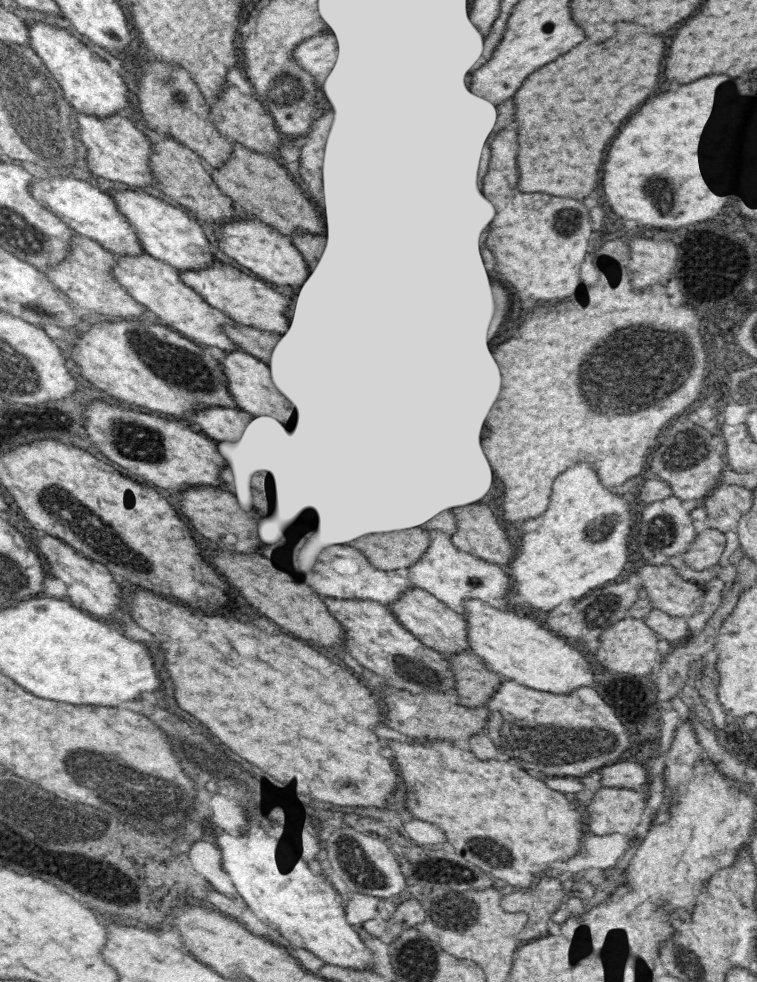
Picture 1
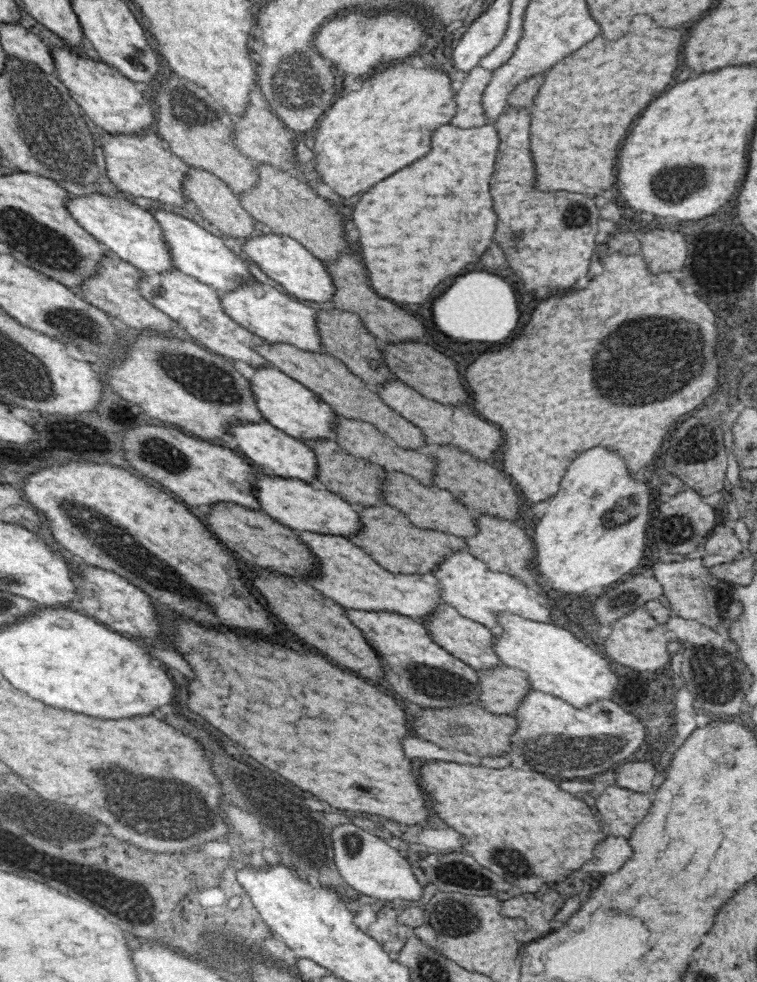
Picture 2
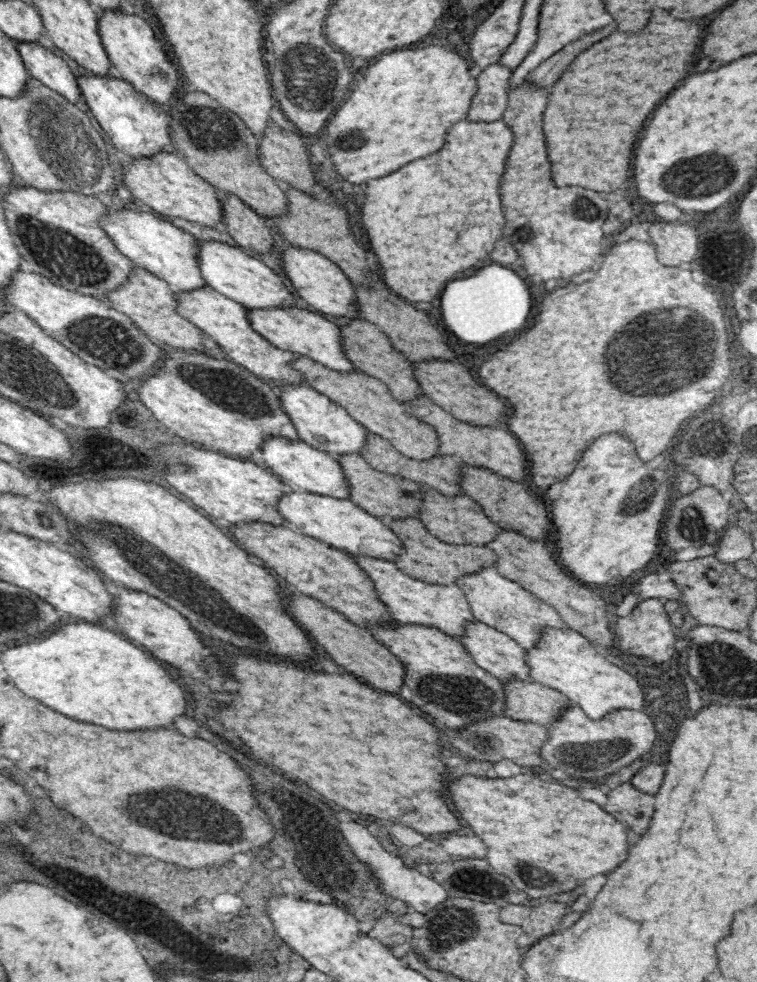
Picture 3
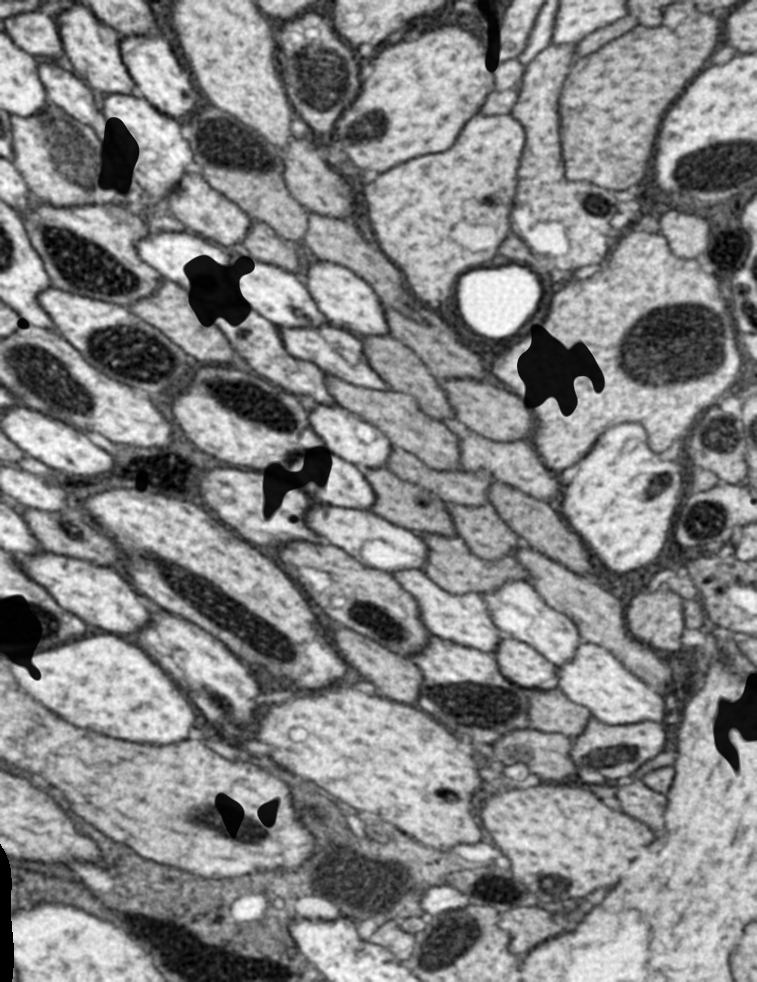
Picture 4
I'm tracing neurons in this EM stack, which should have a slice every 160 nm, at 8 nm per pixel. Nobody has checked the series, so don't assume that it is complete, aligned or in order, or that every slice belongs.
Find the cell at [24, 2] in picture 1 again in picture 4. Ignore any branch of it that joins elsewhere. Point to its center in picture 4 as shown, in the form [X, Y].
[94, 49]

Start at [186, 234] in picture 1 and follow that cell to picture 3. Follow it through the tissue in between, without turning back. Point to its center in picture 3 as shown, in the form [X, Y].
[227, 269]

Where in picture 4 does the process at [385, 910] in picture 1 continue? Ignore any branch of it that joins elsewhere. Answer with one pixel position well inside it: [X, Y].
[390, 934]

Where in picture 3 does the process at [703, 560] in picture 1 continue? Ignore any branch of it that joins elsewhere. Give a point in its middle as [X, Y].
[736, 545]

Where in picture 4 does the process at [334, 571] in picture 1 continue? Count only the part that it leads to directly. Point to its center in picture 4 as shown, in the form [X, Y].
[464, 620]

